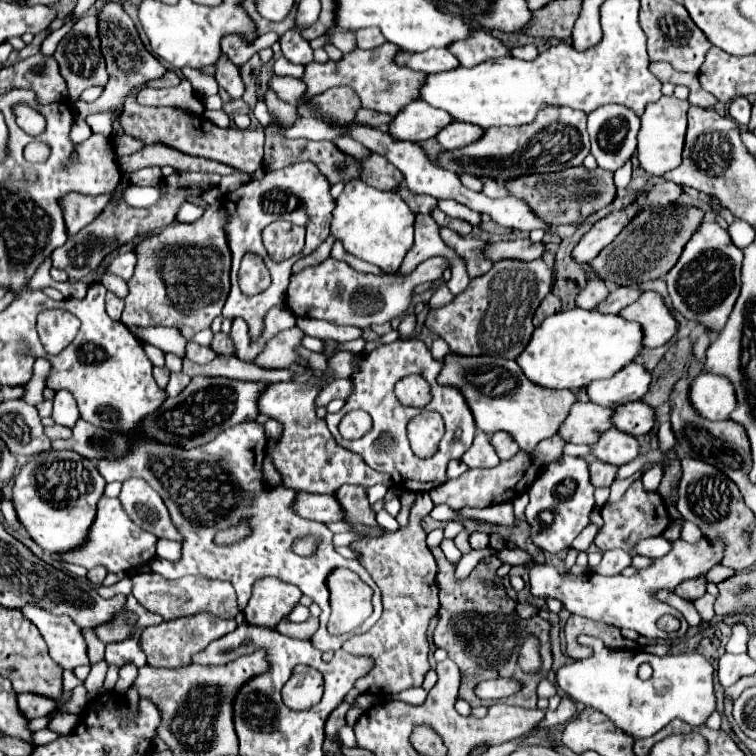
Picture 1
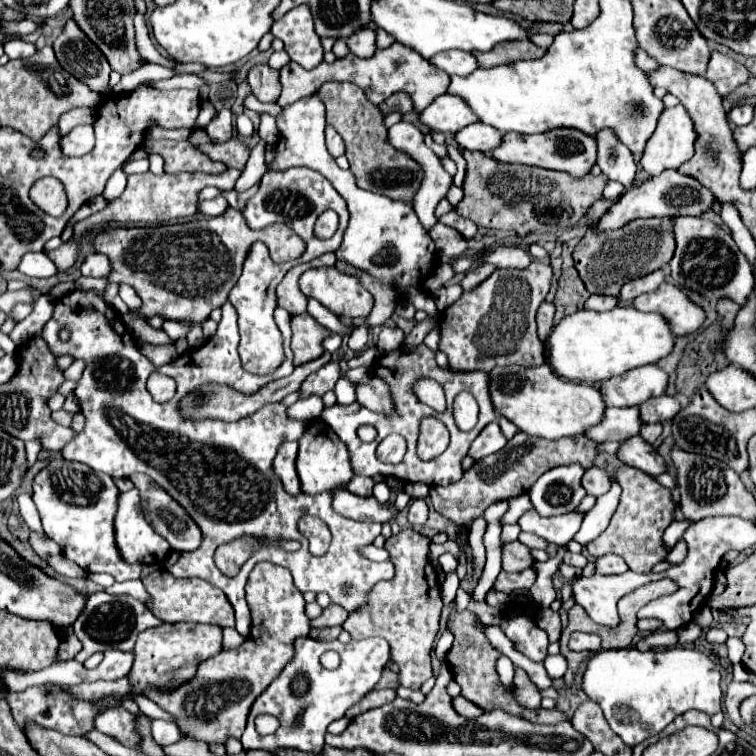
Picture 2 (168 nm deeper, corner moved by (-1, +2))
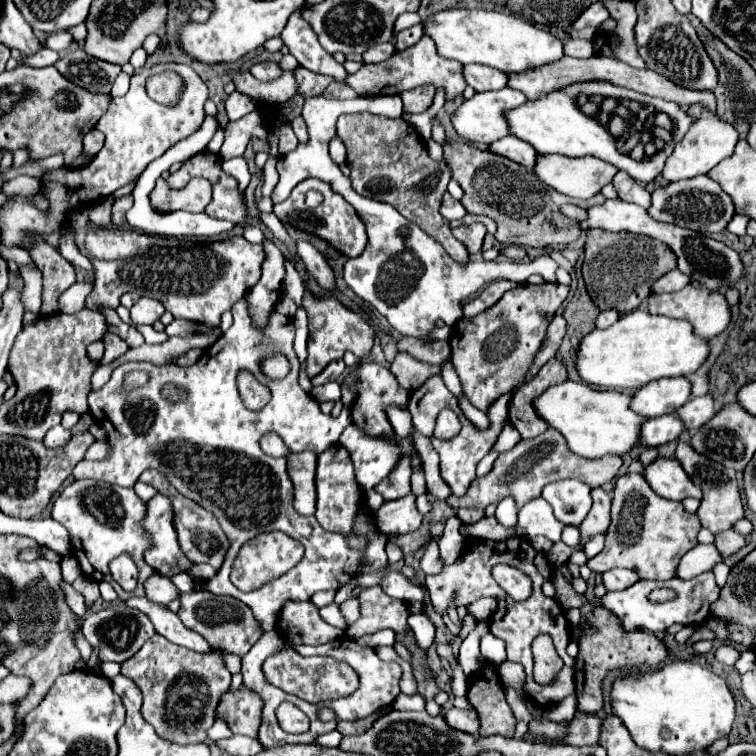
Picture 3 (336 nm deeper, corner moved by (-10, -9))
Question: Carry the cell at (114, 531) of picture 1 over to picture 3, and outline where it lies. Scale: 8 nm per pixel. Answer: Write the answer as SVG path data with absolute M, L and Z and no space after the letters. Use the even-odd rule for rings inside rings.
M156 494L146 502L142 528L152 540L152 546L146 550L146 562L158 574L172 578L174 574L190 570L190 560L182 554L176 530L172 528L172 506L166 496Z

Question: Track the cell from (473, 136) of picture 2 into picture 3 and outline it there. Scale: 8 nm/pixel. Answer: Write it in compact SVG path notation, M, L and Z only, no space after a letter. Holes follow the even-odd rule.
M506 136L506 138L500 138L500 140L492 142L488 146L488 150L492 154L504 156L504 158L508 158L512 162L518 162L518 164L522 164L526 168L532 168L534 158L536 158L536 150L528 142L516 140L514 136Z

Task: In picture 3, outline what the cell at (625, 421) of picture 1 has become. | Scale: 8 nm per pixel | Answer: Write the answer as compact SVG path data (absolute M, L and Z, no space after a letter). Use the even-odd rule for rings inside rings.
M710 396L692 398L684 406L680 406L676 410L676 414L682 420L682 424L686 426L686 430L696 430L696 428L700 428L700 424L708 422L716 414L714 400Z

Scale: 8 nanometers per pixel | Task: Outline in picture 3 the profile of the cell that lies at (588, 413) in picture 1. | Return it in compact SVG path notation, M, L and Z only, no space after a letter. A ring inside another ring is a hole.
M666 414L660 418L646 420L640 428L640 446L660 446L670 440L676 440L684 426L676 414Z

